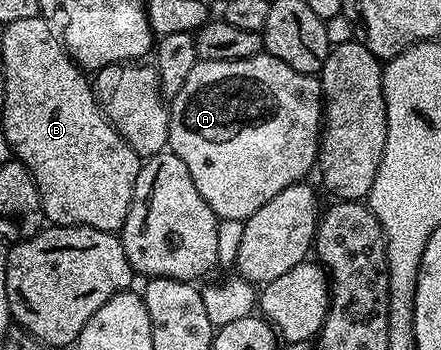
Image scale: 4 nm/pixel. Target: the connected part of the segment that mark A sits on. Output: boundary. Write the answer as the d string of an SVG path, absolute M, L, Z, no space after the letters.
M264 51L256 57L239 59L237 61L204 61L200 60L189 73L189 79L181 87L181 91L170 102L171 110L171 140L169 142L170 152L175 153L189 167L189 175L193 175L193 183L197 183L197 191L201 191L201 199L209 203L209 207L215 216L222 220L237 220L244 222L249 220L254 213L261 211L269 199L281 195L285 187L298 185L304 180L307 172L314 170L319 156L319 143L321 130L325 124L325 102L323 99L323 82L318 76L293 71L289 63L281 63L281 59L271 56Z

